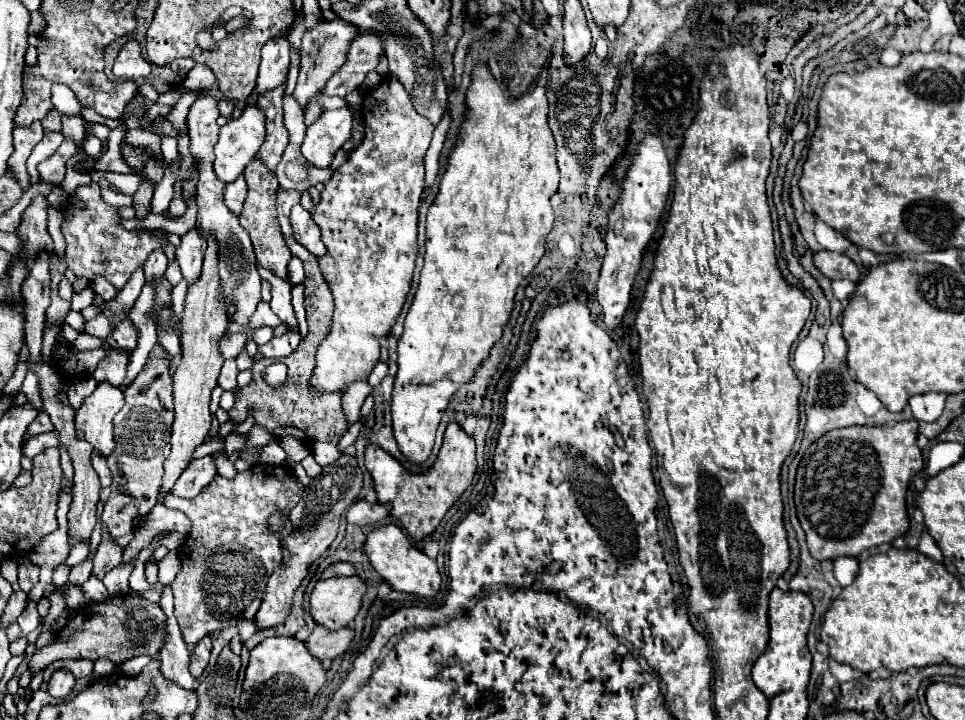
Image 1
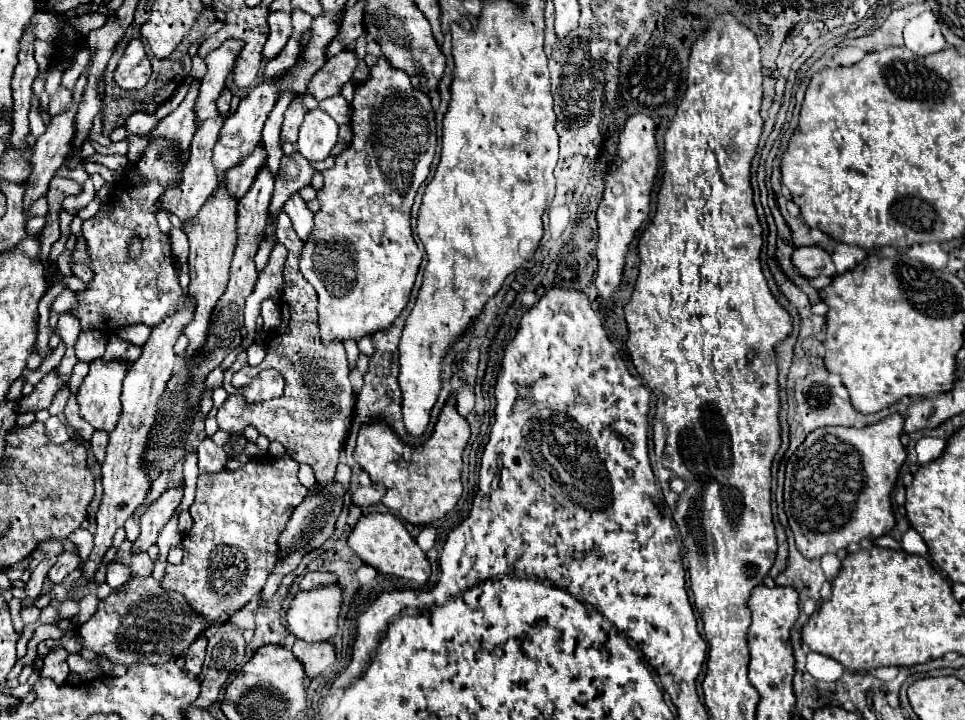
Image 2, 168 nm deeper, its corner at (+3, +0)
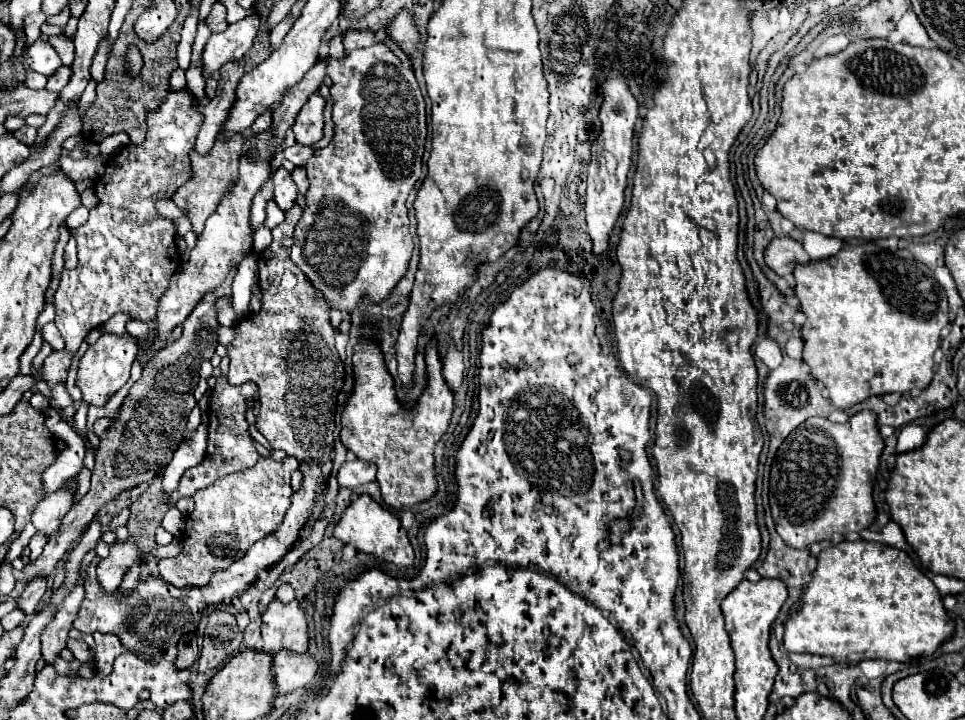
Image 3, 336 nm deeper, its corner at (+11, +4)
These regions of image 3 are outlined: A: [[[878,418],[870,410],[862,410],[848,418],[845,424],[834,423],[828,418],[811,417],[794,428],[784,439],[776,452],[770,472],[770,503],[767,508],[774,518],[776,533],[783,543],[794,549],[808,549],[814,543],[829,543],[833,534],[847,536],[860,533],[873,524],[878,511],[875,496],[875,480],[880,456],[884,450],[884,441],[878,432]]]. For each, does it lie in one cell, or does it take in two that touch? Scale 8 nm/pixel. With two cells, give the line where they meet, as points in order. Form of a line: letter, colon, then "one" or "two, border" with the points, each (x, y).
A: one

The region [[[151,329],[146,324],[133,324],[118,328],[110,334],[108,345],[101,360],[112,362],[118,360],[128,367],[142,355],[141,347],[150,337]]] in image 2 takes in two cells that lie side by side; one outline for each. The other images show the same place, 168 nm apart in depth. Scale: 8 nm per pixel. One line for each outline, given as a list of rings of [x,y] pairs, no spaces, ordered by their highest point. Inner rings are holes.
[[[133,324],[118,328],[113,334],[121,340],[126,340],[134,346],[142,347],[150,337],[151,329],[146,324]]]
[[[110,334],[108,345],[101,360],[104,362],[112,362],[112,360],[118,360],[124,362],[128,367],[134,364],[134,361],[142,355],[141,347],[134,346],[126,340],[121,340],[115,334]]]

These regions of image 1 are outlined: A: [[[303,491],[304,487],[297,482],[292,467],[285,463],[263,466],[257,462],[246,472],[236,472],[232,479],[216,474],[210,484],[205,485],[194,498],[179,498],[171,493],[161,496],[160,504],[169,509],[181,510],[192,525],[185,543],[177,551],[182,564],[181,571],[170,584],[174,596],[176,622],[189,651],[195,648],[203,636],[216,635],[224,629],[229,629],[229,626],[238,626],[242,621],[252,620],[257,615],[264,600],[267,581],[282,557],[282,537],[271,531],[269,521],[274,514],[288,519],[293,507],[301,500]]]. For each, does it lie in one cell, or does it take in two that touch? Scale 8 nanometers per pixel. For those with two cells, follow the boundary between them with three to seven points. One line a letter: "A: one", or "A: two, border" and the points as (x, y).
A: one

